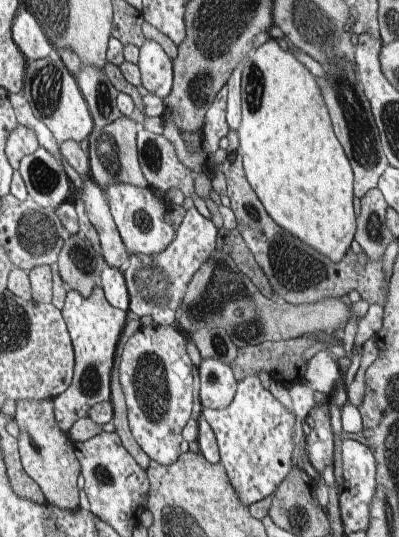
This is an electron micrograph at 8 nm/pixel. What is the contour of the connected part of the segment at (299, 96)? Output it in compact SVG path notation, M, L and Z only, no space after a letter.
M276 39L252 50L241 73L242 120L237 130L238 154L242 156L248 182L262 200L268 214L298 240L309 244L334 262L344 259L356 230L352 208L352 166L333 129L318 78L296 59L290 49L283 50Z

